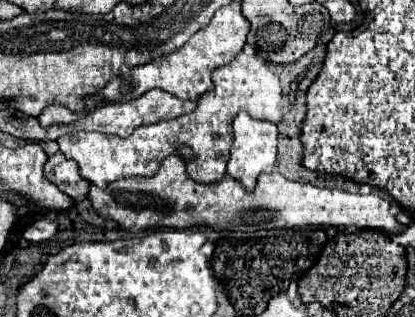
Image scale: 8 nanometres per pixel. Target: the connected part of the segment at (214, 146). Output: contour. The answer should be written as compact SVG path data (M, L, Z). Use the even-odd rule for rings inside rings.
M241 53L241 57L233 59L229 65L215 69L213 73L213 91L199 97L197 111L189 115L181 115L177 119L141 125L129 137L121 139L117 135L103 133L67 133L57 143L67 159L73 159L83 169L83 177L93 185L105 189L109 183L119 177L149 177L159 169L163 157L173 155L179 145L187 145L195 153L195 161L187 161L187 173L197 183L217 183L225 177L225 165L230 155L233 142L232 120L239 111L247 111L253 119L265 119L273 123L283 121L283 113L279 111L281 101L281 81L269 69L267 61L259 57L249 57Z

